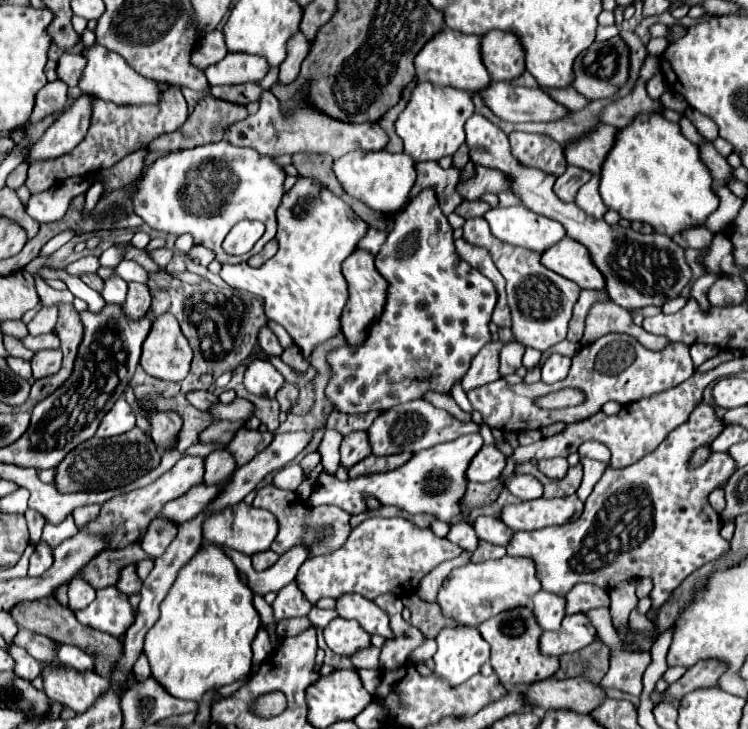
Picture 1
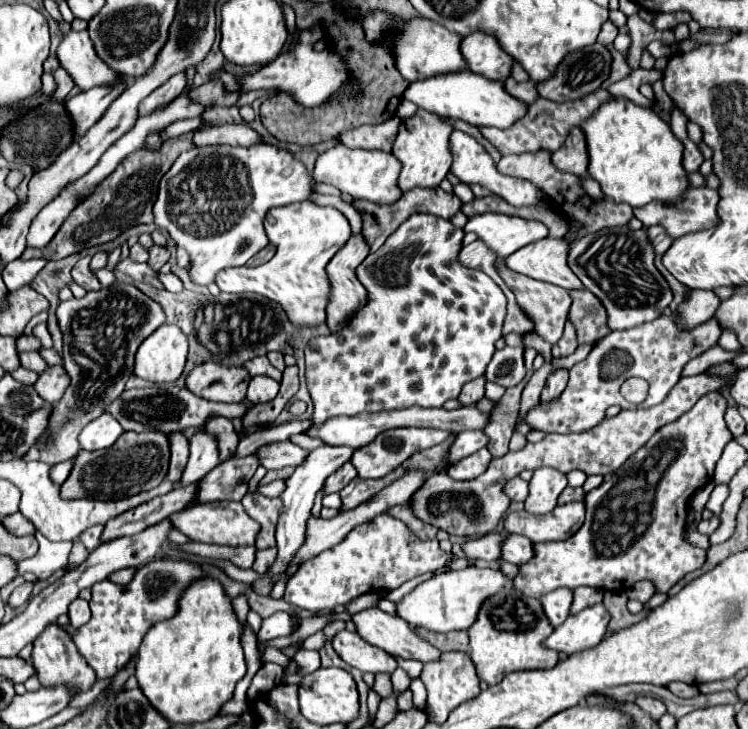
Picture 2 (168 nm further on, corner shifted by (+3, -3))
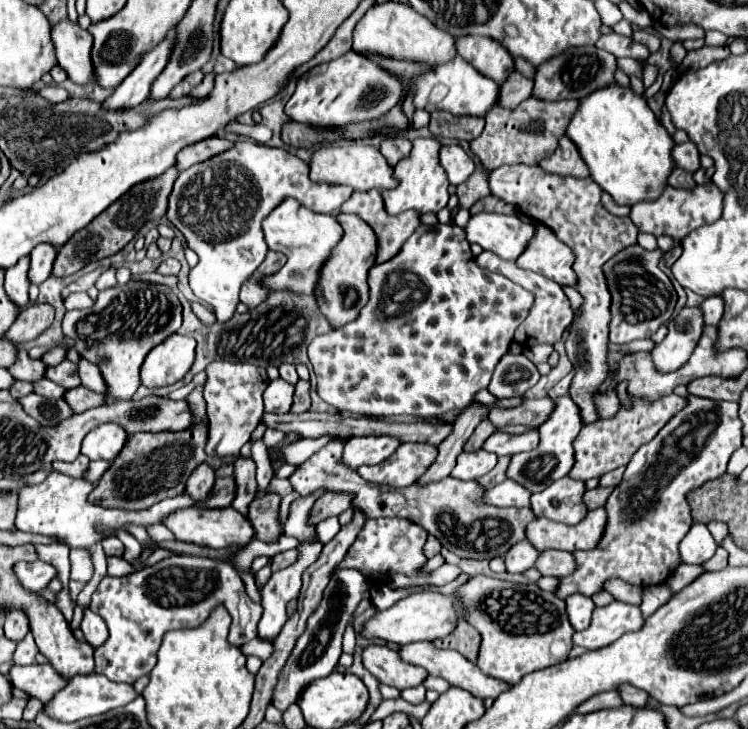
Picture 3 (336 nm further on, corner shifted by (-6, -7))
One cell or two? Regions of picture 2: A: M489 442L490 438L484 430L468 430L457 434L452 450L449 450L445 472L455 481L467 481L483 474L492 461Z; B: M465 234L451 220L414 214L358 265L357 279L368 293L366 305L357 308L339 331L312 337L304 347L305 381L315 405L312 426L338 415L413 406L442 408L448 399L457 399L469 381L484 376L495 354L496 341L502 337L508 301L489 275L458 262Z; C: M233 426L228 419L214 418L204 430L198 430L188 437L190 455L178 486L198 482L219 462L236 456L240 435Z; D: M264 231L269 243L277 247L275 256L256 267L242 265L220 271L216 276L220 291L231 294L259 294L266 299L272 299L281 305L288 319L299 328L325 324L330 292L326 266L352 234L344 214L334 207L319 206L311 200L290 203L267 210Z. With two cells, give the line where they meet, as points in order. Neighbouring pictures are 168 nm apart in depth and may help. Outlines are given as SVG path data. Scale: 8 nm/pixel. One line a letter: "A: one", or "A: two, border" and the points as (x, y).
A: two, border (487, 448), (479, 448), (467, 456), (463, 456), (448, 464)
B: one
C: two, border (204, 430), (206, 429), (215, 435), (220, 461)
D: one

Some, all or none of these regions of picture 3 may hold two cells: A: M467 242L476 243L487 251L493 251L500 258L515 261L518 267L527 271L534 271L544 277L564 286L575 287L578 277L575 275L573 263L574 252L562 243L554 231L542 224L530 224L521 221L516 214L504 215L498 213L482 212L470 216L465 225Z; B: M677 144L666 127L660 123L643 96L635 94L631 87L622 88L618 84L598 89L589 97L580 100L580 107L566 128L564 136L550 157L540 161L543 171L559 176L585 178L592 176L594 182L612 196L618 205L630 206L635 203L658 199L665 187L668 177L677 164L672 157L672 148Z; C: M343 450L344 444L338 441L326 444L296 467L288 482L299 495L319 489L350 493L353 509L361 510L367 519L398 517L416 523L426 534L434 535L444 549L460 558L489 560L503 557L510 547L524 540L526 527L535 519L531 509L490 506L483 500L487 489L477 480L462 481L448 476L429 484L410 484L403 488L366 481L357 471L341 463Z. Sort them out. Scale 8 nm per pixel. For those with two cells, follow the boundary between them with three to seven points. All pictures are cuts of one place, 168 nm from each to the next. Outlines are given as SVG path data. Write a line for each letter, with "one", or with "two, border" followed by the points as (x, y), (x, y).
A: two, border (535, 224), (534, 234), (515, 261)
B: two, border (564, 134), (577, 146), (580, 157), (585, 162), (590, 175)
C: one

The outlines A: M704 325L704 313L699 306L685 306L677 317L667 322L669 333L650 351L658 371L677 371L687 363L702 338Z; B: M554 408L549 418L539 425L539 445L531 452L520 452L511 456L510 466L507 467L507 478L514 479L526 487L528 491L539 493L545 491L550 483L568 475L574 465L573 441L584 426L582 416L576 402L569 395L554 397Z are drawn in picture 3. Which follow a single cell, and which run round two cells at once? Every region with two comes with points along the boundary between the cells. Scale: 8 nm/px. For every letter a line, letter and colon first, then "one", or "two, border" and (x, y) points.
A: one
B: one

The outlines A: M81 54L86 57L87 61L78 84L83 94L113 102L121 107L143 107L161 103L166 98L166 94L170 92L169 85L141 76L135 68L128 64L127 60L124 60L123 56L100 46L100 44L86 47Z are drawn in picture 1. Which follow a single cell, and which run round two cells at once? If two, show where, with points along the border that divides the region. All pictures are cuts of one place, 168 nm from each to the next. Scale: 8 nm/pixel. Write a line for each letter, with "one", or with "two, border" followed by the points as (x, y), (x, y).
A: one

